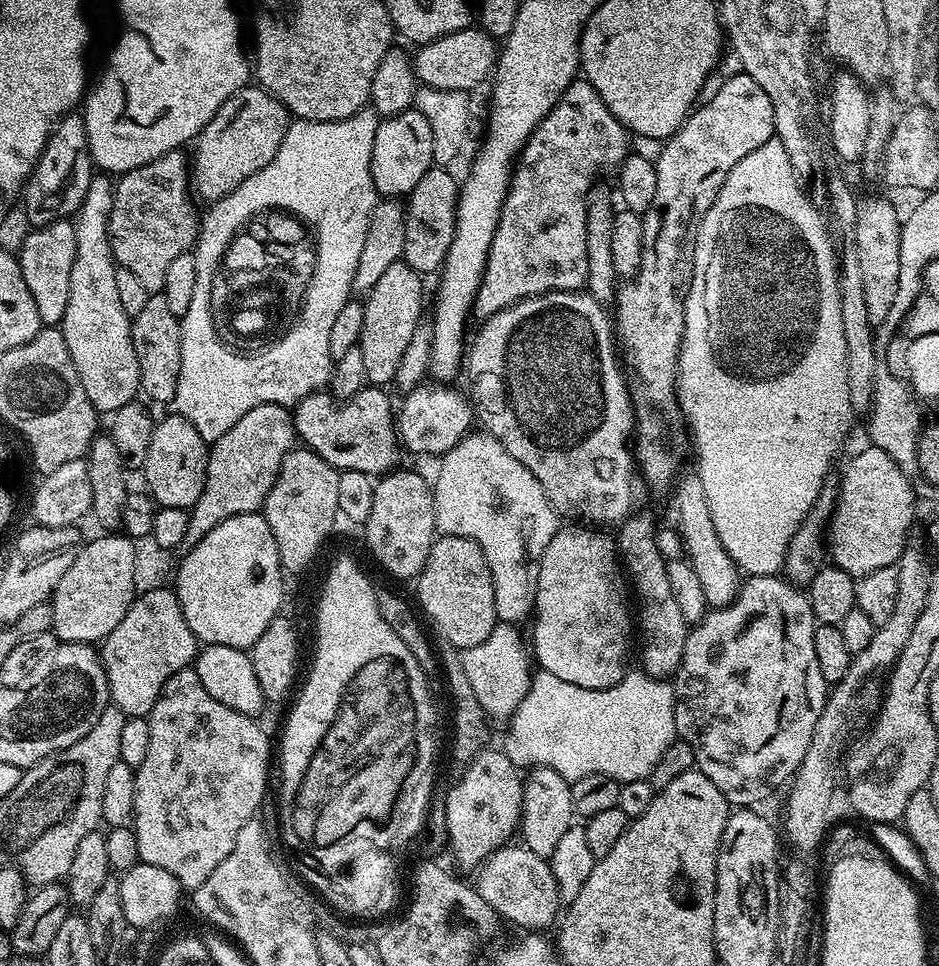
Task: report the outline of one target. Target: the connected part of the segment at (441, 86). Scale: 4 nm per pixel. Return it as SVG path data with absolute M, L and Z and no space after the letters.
M469 26L458 30L454 34L446 34L437 40L431 40L429 44L419 45L414 53L414 67L416 79L425 88L437 88L438 90L462 90L471 93L484 79L487 81L493 75L498 59L498 44L479 26Z

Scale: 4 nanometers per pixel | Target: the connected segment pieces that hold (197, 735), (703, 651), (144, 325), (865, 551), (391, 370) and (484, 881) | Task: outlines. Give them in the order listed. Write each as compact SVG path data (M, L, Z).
M195 674L171 676L166 682L160 699L157 700L147 717L147 721L150 726L150 750L146 753L146 759L142 762L142 766L136 769L134 810L130 821L138 842L138 854L143 863L158 866L161 870L167 870L170 874L174 874L174 878L178 878L181 889L194 890L198 886L202 886L202 882L206 882L206 878L210 878L210 874L216 869L218 862L222 862L222 858L226 858L226 854L230 854L230 850L234 850L238 830L242 830L242 826L246 826L246 822L259 813L256 811L259 810L260 803L264 800L264 791L268 788L268 736L260 729L261 721L259 719L246 714L238 714L238 710L230 710L230 706L222 706L222 702L210 698Z
M783 575L774 576L748 576L741 583L740 591L734 597L732 604L724 608L712 608L704 616L703 620L691 625L688 637L684 643L682 662L676 667L674 673L674 687L676 689L676 701L674 702L674 722L676 734L679 739L688 743L693 748L695 767L722 794L732 806L760 806L764 799L775 788L783 789L795 776L800 768L802 758L806 758L806 750L810 750L810 738L814 738L814 726L818 726L818 714L822 714L824 702L828 698L829 685L822 678L822 670L818 670L818 657L814 655L814 630L816 619L812 613L812 607L808 601L808 593L803 587L793 586Z
M163 293L149 295L146 305L131 319L132 345L138 358L140 392L152 401L171 401L177 388L181 368L181 338L179 319L169 311Z
M867 446L844 468L844 477L838 480L836 509L826 525L826 552L835 567L846 570L853 578L872 574L883 567L890 567L899 561L900 555L910 543L908 531L916 516L918 492L910 476L903 472L898 462L885 450Z
M403 259L394 262L374 282L374 286L366 293L363 301L364 317L362 318L362 334L359 346L362 352L365 378L369 385L388 386L396 379L396 370L402 354L406 354L406 346L410 346L410 338L414 338L414 330L421 327L420 311L425 311L424 284L421 273L415 272Z
M523 844L514 845L496 848L485 858L475 871L474 887L503 921L506 919L526 932L545 931L555 920L560 906L551 863Z

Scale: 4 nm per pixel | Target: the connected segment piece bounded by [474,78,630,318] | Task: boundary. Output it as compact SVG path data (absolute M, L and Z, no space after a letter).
M583 78L573 80L520 151L512 180L508 183L502 214L498 218L498 230L494 230L494 242L490 246L484 277L477 288L476 316L492 316L517 304L525 296L538 296L542 292L575 292L587 285L586 210L588 191L594 187L592 176L598 175L603 168L615 169L627 159L630 155L628 139L628 129L620 125L614 114L610 114L594 86Z

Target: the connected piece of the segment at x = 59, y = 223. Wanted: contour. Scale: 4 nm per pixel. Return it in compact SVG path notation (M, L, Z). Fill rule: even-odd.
M68 218L55 220L41 228L32 228L19 248L22 277L37 307L41 325L63 325L66 302L70 298L70 270L74 270L75 253L76 225Z

